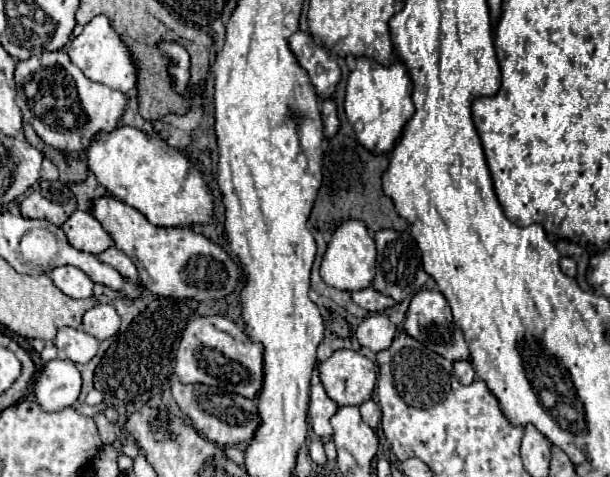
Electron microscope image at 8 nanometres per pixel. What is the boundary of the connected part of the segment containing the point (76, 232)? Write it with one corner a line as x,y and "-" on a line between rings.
74,211
72,217
62,225
62,231
66,233
72,247
92,255
98,255
102,249
112,245
112,237
104,231
100,221
96,221
86,211

